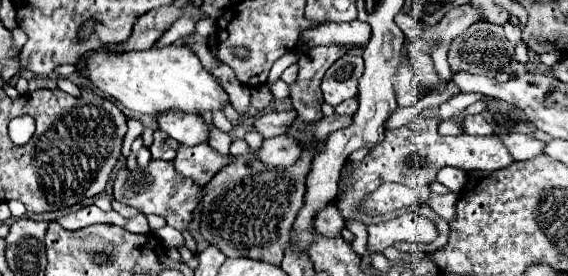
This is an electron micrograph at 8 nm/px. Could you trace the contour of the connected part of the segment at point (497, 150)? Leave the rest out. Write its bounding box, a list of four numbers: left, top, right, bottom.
[338,115,514,219]

